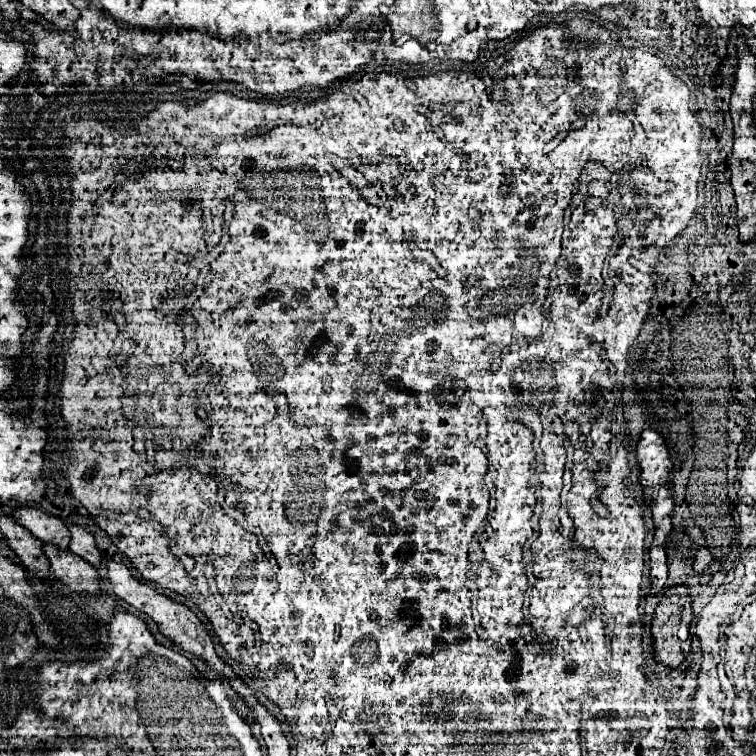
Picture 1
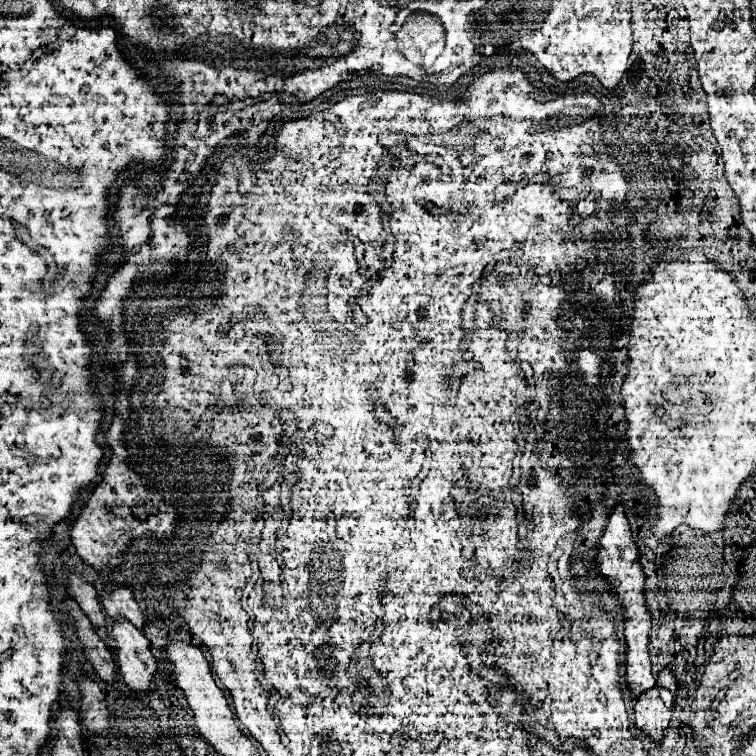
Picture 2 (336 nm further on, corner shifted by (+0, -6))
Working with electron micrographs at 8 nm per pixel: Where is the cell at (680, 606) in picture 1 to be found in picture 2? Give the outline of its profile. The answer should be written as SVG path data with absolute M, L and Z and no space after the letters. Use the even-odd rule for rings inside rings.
M664 669L658 677L658 683L642 693L636 699L634 705L634 725L648 735L654 743L662 743L670 717L672 717L672 707L674 707L674 697L676 697L676 679L670 669Z

